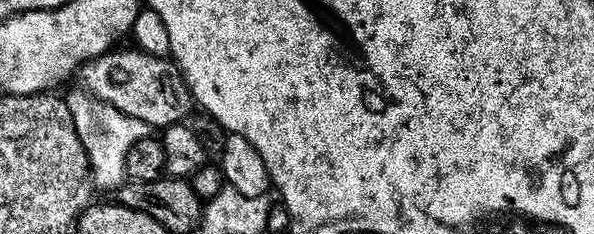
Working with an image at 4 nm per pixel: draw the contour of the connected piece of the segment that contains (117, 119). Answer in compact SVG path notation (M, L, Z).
M94 97L86 98L81 108L77 107L73 114L79 139L82 140L88 158L92 161L95 185L119 187L127 177L128 160L132 151L141 139L149 135L148 123L141 121L140 118L130 117L109 102L98 101Z

